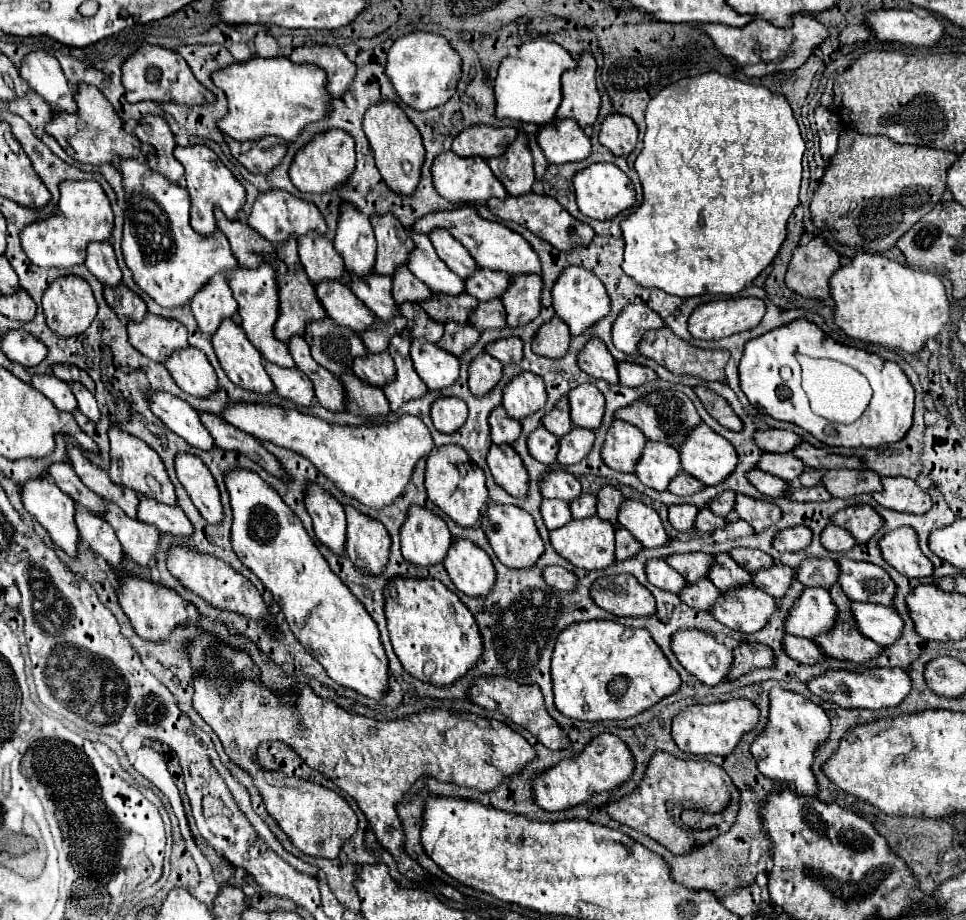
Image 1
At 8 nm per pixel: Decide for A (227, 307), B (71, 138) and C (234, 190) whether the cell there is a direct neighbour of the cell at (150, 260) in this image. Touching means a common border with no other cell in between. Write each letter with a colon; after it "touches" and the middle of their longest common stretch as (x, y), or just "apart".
A: touches (205, 285)
B: touches (133, 157)
C: touches (189, 218)

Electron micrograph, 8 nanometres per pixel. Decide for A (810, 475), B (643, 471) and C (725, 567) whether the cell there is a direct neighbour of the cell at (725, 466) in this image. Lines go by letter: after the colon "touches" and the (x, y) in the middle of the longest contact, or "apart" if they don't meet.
A: apart
B: touches (680, 459)
C: apart

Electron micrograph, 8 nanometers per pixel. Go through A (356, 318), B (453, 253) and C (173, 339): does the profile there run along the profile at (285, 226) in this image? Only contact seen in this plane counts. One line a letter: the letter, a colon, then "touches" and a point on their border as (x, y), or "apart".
A: apart
B: apart
C: apart

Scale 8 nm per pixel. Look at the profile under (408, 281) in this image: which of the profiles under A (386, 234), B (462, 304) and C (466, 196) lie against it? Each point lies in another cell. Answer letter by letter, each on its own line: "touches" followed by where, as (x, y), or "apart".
A: touches (397, 268)
B: touches (427, 299)
C: apart

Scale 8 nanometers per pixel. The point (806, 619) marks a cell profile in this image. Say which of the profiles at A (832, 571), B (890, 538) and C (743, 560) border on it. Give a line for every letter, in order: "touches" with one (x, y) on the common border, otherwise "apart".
A: touches (817, 586)
B: apart
C: apart

